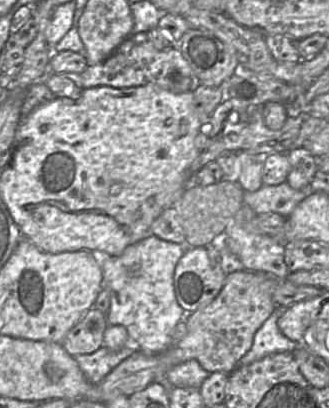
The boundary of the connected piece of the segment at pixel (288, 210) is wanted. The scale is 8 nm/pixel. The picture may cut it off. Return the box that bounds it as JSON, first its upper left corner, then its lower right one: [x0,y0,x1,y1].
[244,181,311,217]

